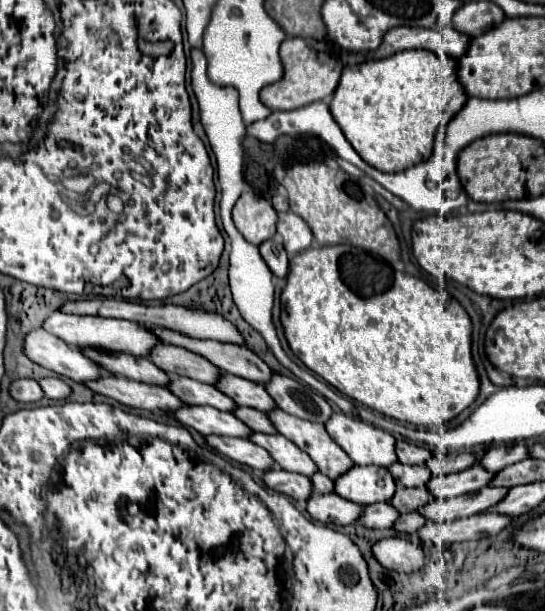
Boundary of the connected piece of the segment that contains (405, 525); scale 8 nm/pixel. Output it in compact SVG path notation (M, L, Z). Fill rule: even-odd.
M417 512L417 514L403 514L401 516L401 520L397 522L397 526L395 526L395 530L399 530L399 532L407 532L407 534L415 534L421 526L425 526L425 518Z

